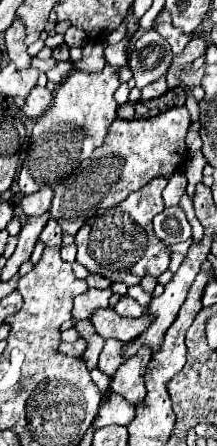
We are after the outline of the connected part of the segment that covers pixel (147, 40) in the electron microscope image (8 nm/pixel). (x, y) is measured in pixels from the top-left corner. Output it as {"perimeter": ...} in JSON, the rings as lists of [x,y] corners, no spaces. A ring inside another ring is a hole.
{"perimeter":[[[153,30],[145,32],[131,50],[129,56],[129,70],[137,82],[137,88],[145,88],[147,84],[155,82],[157,78],[167,74],[171,64],[173,52],[169,44]]]}

